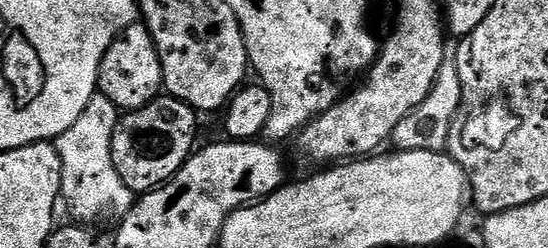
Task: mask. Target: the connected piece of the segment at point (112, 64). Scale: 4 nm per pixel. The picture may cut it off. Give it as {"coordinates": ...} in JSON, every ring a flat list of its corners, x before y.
{"coordinates":[[138,23,127,27,117,36,115,43,111,43,99,67,97,87,101,94,111,99,111,103,115,103,121,111,143,107,162,92,159,55,155,51,155,43,144,24]]}

